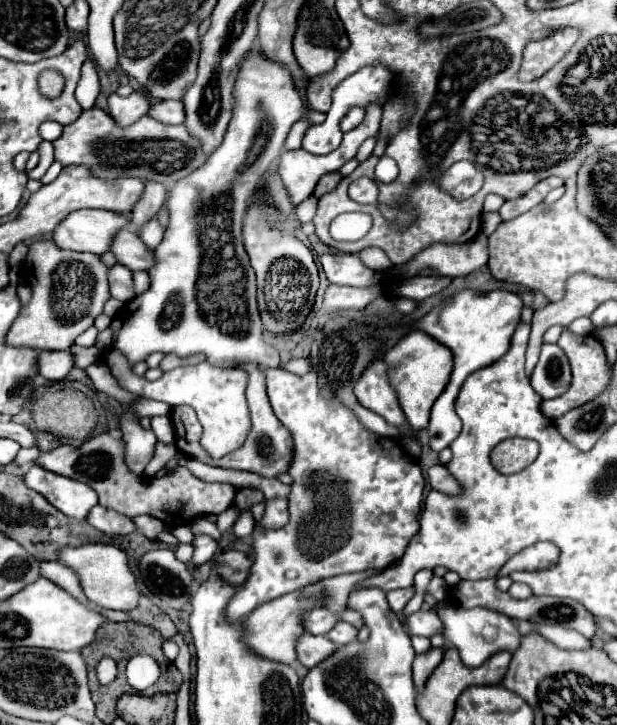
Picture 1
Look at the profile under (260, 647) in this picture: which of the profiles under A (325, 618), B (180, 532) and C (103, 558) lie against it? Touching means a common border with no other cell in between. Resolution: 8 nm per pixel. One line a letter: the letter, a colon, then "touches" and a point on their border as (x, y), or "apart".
A: touches (301, 614)
B: apart
C: apart

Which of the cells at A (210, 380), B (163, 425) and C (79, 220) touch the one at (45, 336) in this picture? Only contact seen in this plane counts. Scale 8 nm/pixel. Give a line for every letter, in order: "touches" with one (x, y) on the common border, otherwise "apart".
A: apart
B: apart
C: touches (72, 250)

